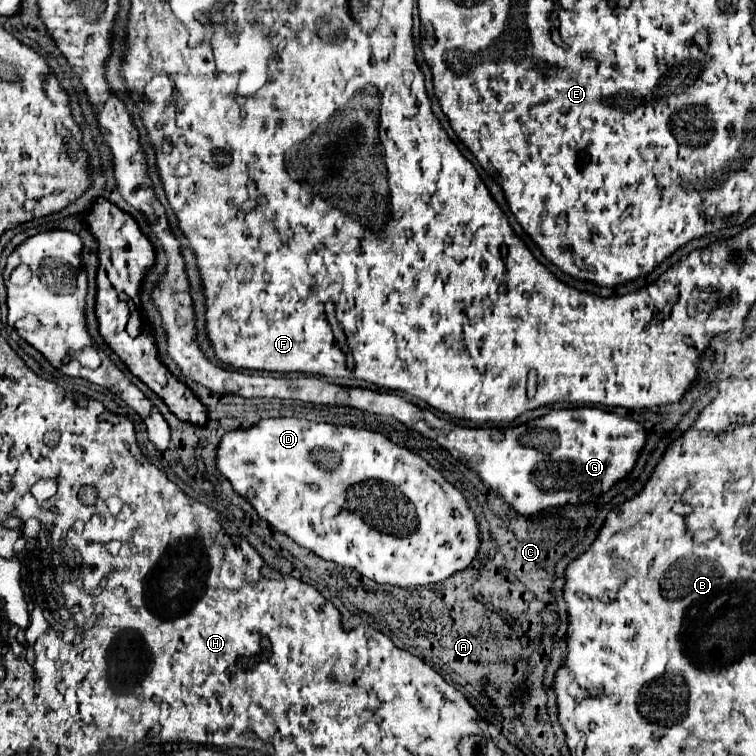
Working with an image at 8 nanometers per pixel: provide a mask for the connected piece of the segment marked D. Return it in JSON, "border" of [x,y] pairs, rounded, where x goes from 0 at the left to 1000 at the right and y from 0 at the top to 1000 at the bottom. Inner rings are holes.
{"border":[[[354,553],[354,556],[347,556],[341,563],[333,563],[328,569],[307,569],[294,579],[291,593],[288,593],[288,622],[304,635],[307,646],[339,672],[341,683],[349,685],[360,698],[381,706],[389,717],[418,730],[423,738],[444,743],[450,749],[471,751],[479,762],[492,765],[500,772],[519,772],[519,775],[540,778],[540,775],[563,775],[563,772],[585,770],[595,765],[598,759],[619,751],[635,725],[632,690],[616,659],[611,656],[611,651],[603,643],[598,643],[577,619],[571,619],[553,601],[516,585],[500,571],[489,571],[489,569],[468,566],[468,563],[418,561],[399,553]]]}

